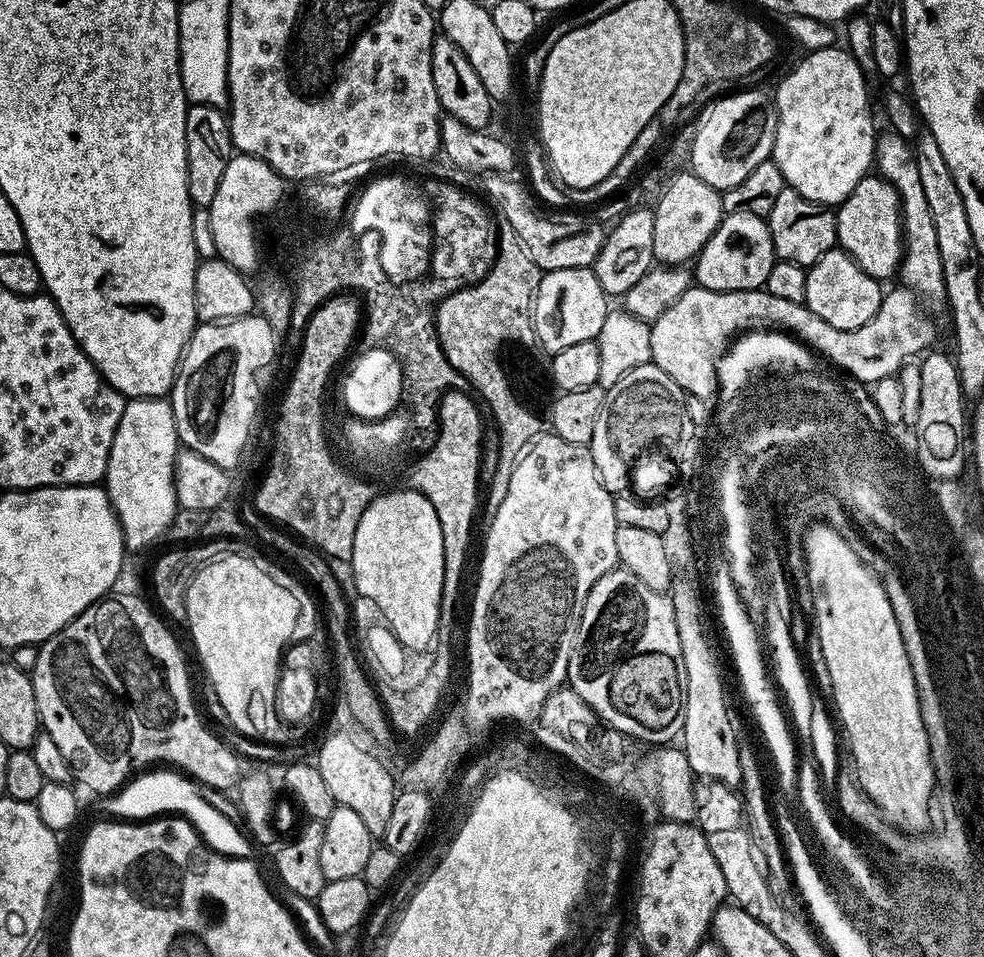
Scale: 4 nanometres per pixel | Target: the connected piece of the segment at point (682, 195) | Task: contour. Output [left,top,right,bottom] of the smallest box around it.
[653,170,726,266]

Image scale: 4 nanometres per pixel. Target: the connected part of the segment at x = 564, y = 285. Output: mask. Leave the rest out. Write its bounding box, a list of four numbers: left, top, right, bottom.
[533,267,610,356]

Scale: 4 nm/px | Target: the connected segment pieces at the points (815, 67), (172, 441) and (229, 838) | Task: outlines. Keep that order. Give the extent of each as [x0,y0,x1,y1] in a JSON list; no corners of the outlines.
[[771,46,878,206],[102,396,180,549],[104,770,253,860]]

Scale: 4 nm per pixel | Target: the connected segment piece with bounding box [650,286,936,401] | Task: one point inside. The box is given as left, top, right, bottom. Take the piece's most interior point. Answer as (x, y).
(687, 341)

